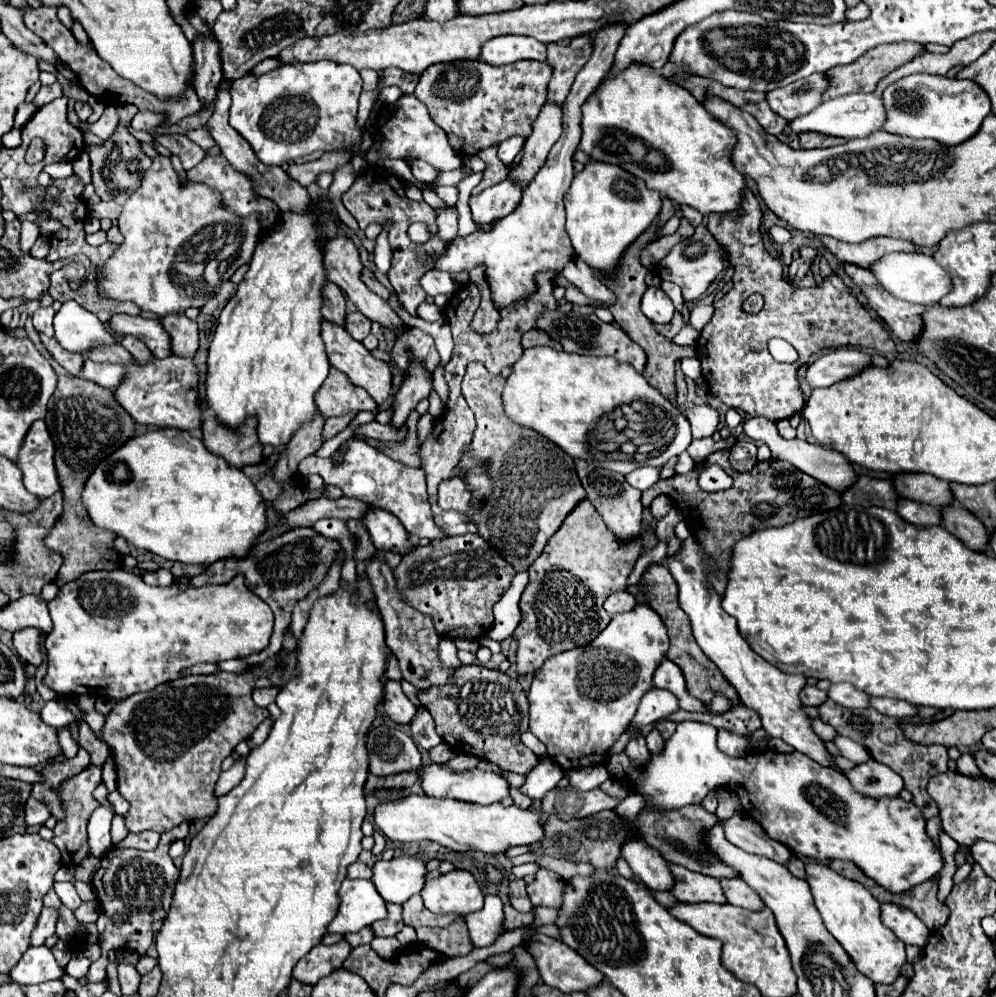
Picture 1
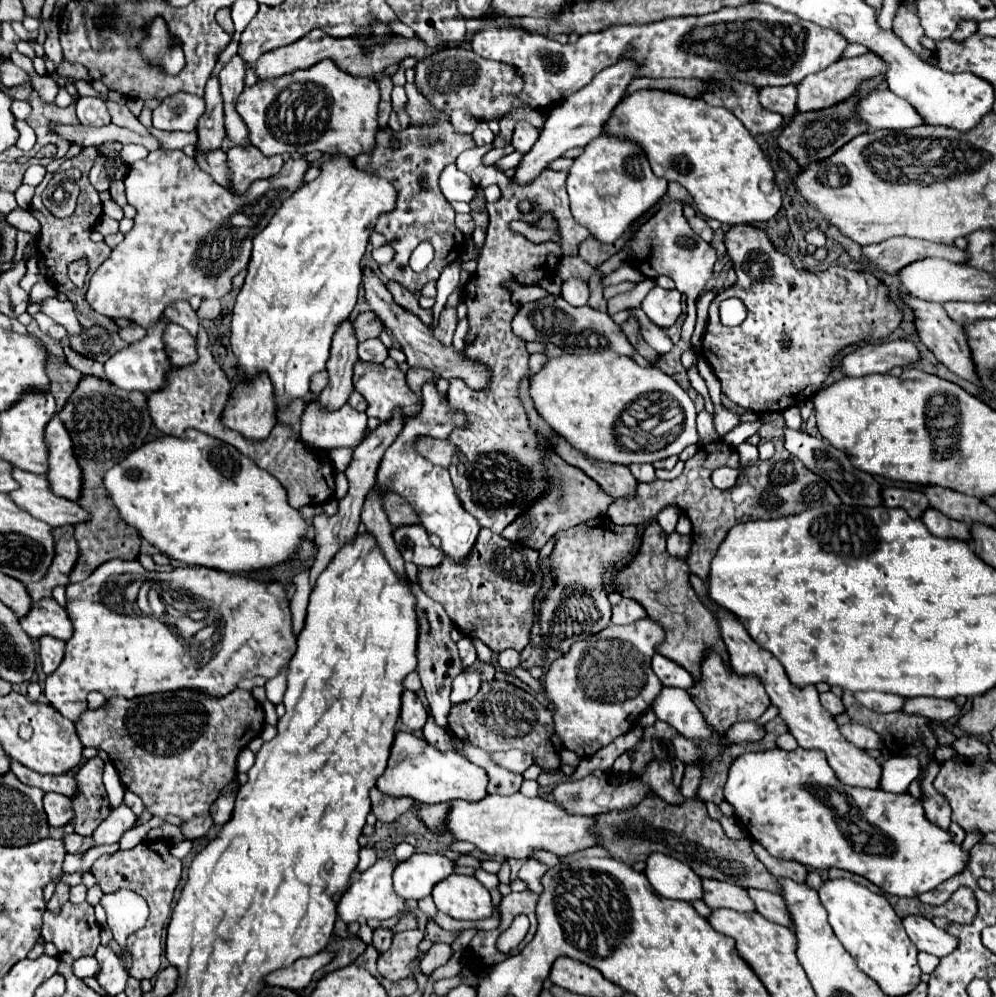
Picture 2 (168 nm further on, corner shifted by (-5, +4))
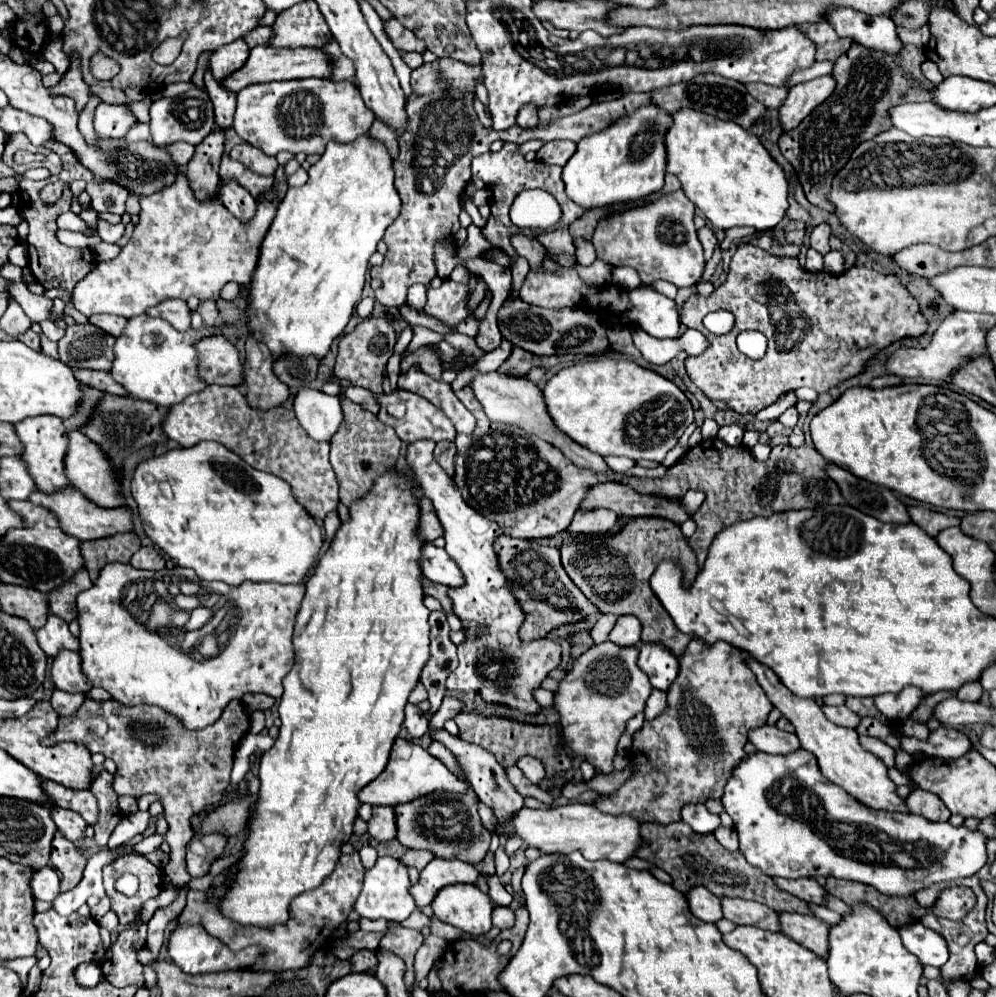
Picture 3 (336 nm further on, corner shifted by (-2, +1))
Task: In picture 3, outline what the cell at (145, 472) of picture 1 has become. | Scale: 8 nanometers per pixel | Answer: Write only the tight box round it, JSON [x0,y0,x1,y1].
[132,442,324,586]

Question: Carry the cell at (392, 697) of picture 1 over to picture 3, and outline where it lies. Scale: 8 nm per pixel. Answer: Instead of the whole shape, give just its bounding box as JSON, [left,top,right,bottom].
[404,704,428,738]

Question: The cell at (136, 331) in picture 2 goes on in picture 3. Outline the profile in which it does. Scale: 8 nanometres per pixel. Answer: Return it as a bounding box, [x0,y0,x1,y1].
[88,314,126,338]

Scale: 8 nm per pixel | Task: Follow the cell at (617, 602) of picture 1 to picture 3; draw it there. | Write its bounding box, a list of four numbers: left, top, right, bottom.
[610,618,640,646]

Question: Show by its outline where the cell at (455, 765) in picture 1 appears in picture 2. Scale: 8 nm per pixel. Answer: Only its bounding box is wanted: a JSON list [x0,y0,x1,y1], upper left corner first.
[491,749,533,773]

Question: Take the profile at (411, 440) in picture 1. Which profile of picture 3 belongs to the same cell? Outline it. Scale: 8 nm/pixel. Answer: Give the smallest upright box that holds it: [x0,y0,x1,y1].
[434,442,456,476]

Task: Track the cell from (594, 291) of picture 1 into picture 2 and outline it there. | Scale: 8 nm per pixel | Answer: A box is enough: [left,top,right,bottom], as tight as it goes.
[601,265,645,287]

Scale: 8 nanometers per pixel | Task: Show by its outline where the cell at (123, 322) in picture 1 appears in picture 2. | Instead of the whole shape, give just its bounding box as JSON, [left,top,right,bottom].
[163,323,197,367]

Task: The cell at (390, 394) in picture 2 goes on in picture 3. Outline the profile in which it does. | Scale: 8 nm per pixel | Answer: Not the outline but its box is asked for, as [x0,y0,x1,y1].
[376,390,456,442]

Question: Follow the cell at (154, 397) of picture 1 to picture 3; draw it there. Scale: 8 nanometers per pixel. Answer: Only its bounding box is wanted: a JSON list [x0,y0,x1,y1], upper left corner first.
[164,384,338,520]

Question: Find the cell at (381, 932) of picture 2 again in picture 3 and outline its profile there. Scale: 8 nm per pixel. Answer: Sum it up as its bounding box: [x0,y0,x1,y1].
[352,950,376,972]

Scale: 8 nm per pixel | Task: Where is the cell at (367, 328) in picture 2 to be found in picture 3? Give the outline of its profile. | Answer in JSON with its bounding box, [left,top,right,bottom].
[334,318,396,394]

